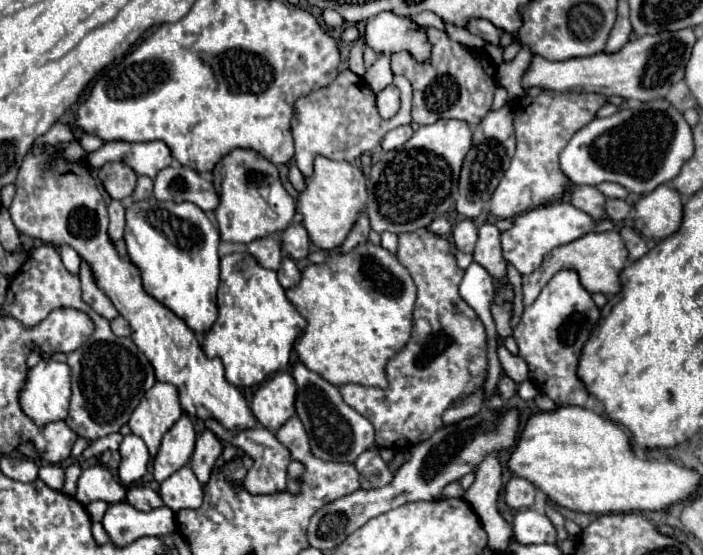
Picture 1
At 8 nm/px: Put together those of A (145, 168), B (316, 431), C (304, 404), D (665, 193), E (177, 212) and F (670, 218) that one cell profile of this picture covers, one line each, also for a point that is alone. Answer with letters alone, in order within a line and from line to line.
A
B C
D F
E

